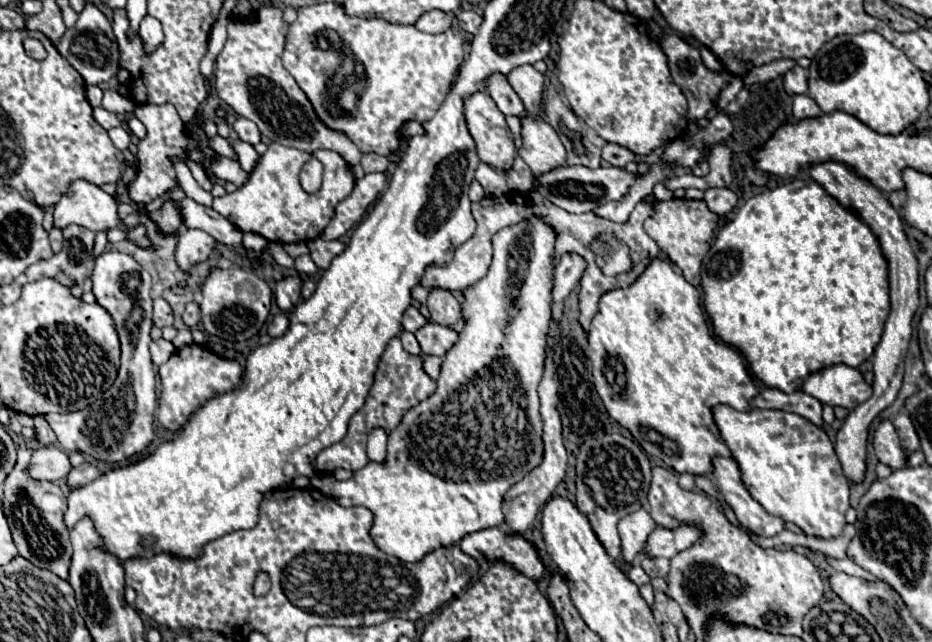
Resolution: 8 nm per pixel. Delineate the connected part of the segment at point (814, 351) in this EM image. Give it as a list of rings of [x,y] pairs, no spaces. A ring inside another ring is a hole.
[[[794,179],[786,185],[780,185],[776,189],[770,189],[766,193],[762,193],[762,195],[756,195],[756,197],[748,199],[742,205],[742,209],[736,213],[736,217],[718,231],[710,251],[704,257],[704,263],[702,263],[702,291],[704,291],[704,307],[706,307],[706,311],[712,319],[716,335],[724,343],[728,343],[728,345],[732,345],[732,347],[736,347],[744,353],[746,361],[750,363],[752,373],[764,385],[780,389],[780,391],[788,391],[788,393],[798,391],[802,387],[804,377],[814,373],[814,371],[820,371],[822,367],[830,367],[830,365],[836,365],[836,363],[844,363],[848,367],[858,367],[866,359],[870,359],[872,353],[874,353],[874,347],[878,345],[878,341],[882,337],[884,321],[890,313],[888,261],[882,253],[878,237],[872,233],[872,229],[854,211],[840,205],[832,195],[828,195],[824,191],[822,185],[818,185],[812,179]]]

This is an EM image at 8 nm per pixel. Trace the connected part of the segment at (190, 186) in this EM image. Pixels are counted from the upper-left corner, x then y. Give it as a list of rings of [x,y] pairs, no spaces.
[[[176,163],[176,173],[178,173],[178,181],[180,181],[180,185],[182,185],[186,197],[190,197],[190,199],[194,199],[196,203],[206,205],[206,207],[212,205],[212,201],[214,201],[212,193],[204,191],[204,189],[194,181],[190,169],[188,169],[184,163]]]

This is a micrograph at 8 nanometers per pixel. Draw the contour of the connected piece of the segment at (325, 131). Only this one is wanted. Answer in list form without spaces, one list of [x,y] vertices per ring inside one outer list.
[[[262,3],[252,17],[230,19],[228,41],[220,51],[214,67],[216,93],[238,115],[254,121],[260,133],[268,139],[302,151],[328,149],[338,153],[346,163],[354,167],[362,159],[358,147],[346,135],[328,129],[320,119],[316,119],[316,113],[312,111],[312,105],[308,103],[304,91],[282,65],[282,51],[288,29],[290,25],[282,19],[282,9],[274,7],[272,3]]]

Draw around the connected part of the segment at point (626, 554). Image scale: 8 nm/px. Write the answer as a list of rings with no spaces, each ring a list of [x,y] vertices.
[[[644,507],[626,515],[618,523],[618,533],[620,533],[620,539],[622,539],[622,561],[624,563],[632,563],[638,557],[638,553],[644,547],[644,539],[654,529],[656,529],[656,523]]]

